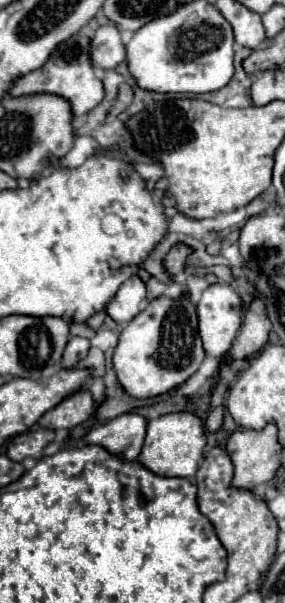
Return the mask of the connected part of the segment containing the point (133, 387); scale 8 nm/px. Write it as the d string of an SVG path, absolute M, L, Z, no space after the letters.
M187 296L177 300L153 300L137 314L121 332L113 354L113 370L121 388L137 400L163 396L183 386L201 366L205 358L197 332L197 314Z

